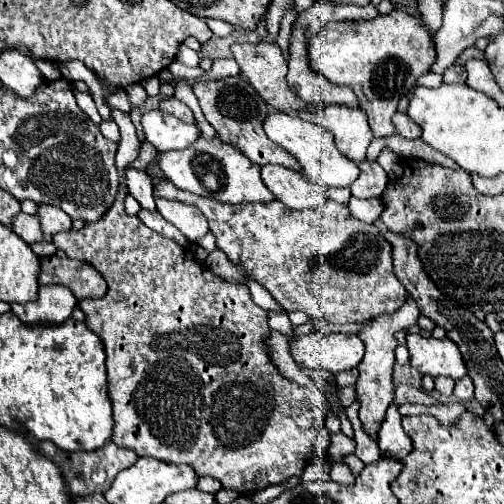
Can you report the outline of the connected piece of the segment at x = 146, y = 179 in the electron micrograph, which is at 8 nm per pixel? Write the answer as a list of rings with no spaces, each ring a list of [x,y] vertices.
[[[129,167],[127,169],[127,187],[129,187],[129,193],[139,201],[141,207],[155,209],[153,181],[145,171],[137,171],[137,169]]]

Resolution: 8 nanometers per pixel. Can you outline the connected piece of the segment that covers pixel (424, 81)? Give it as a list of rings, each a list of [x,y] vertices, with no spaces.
[[[423,73],[419,79],[417,79],[417,87],[424,86],[429,88],[436,88],[439,83],[443,83],[443,79],[441,79],[441,75],[435,75],[435,73]]]

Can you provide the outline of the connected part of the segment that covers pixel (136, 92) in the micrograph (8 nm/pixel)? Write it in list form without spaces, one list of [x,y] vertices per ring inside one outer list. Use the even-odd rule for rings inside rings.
[[[135,83],[135,87],[127,87],[124,90],[127,93],[127,99],[129,99],[131,107],[141,107],[147,101],[147,93],[145,93],[141,83]]]

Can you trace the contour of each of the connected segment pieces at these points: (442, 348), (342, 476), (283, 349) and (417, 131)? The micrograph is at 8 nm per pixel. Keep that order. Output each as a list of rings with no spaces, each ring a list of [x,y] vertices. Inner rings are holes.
[[[407,335],[407,347],[411,355],[411,367],[415,367],[419,373],[427,373],[431,377],[451,377],[451,379],[461,379],[467,375],[463,357],[459,347],[451,339],[435,339],[435,337],[421,337],[421,335]]]
[[[335,463],[331,469],[331,479],[341,485],[351,485],[355,481],[355,475],[351,473],[351,469],[345,463]]]
[[[273,331],[273,333],[269,335],[269,339],[267,339],[267,347],[271,349],[271,359],[273,359],[273,363],[277,365],[277,369],[279,369],[287,379],[291,379],[291,381],[295,381],[295,383],[299,383],[299,385],[305,385],[305,387],[315,389],[315,385],[297,369],[293,357],[291,357],[291,353],[289,353],[287,339],[285,339],[281,333]]]
[[[395,113],[393,123],[397,127],[397,133],[407,137],[407,139],[419,139],[421,137],[421,127],[405,113]]]

